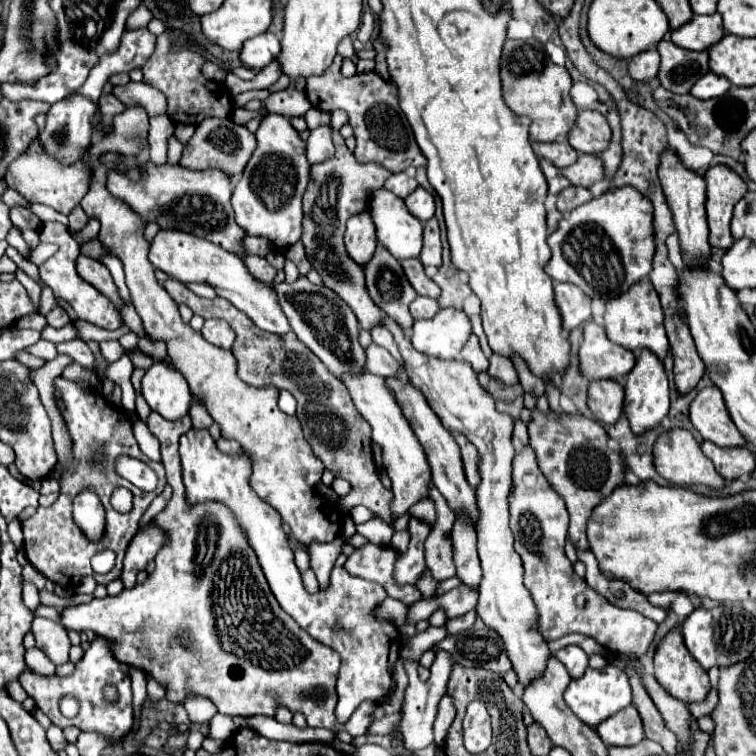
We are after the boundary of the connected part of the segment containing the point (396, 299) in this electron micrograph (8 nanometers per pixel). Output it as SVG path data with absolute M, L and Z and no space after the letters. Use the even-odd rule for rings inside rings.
M377 244L373 258L365 264L365 278L373 302L409 332L413 326L409 304L417 298L417 292L405 278L401 262Z

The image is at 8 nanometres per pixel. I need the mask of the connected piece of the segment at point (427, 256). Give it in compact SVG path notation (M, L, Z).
M431 218L425 222L423 232L423 250L419 260L423 266L441 266L441 240L439 240L439 222Z

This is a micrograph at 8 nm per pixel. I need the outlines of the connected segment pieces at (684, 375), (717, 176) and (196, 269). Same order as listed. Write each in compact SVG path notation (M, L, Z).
M671 316L665 320L665 328L667 328L667 338L675 360L673 380L675 380L677 392L685 396L699 384L705 372L705 364L701 362L695 350L695 342L691 338L687 322L683 322L679 316Z
M713 166L705 174L707 182L707 222L709 222L709 244L713 248L727 250L733 244L729 222L733 206L747 192L743 178L727 166Z
M159 230L157 236L153 238L153 242L150 243L148 258L155 268L163 270L167 276L177 278L183 284L201 282L201 284L213 286L217 296L229 300L237 310L247 314L255 322L255 326L259 326L261 330L277 334L277 336L291 332L289 320L285 318L285 314L279 306L273 286L251 276L247 266L243 264L243 260L239 256L235 256L233 252L227 252L227 250L211 244L209 240L189 234L189 232Z

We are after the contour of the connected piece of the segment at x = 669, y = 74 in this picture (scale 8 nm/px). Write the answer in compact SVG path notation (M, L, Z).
M665 36L657 50L661 54L661 68L659 68L659 82L663 88L675 94L687 94L693 84L709 72L709 54L707 52L693 52L675 46L669 36Z

